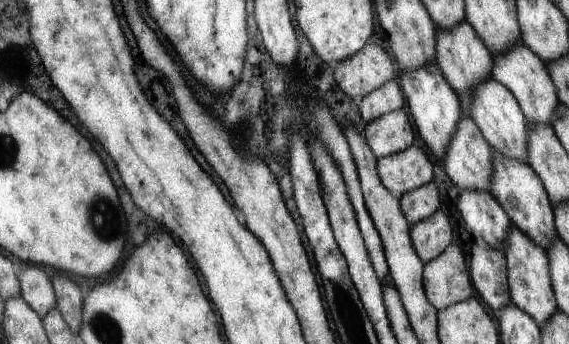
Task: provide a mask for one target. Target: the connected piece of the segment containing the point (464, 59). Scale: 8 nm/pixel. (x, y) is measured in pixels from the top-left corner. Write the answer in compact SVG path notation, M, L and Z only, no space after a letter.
M467 20L456 25L453 29L438 29L436 40L438 41L436 63L451 87L457 92L461 100L462 115L472 119L469 113L469 104L473 101L473 92L480 84L491 78L494 56L484 44L479 33Z

